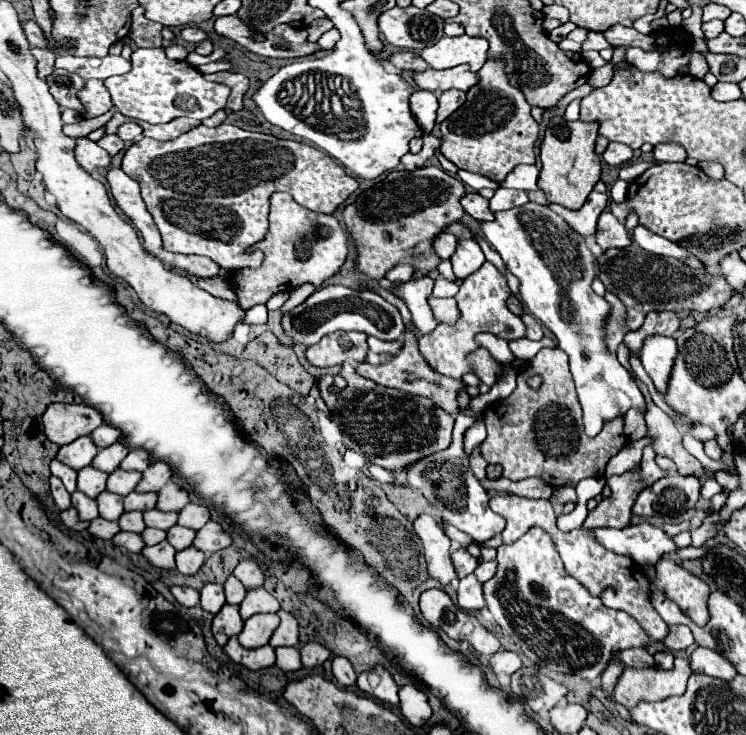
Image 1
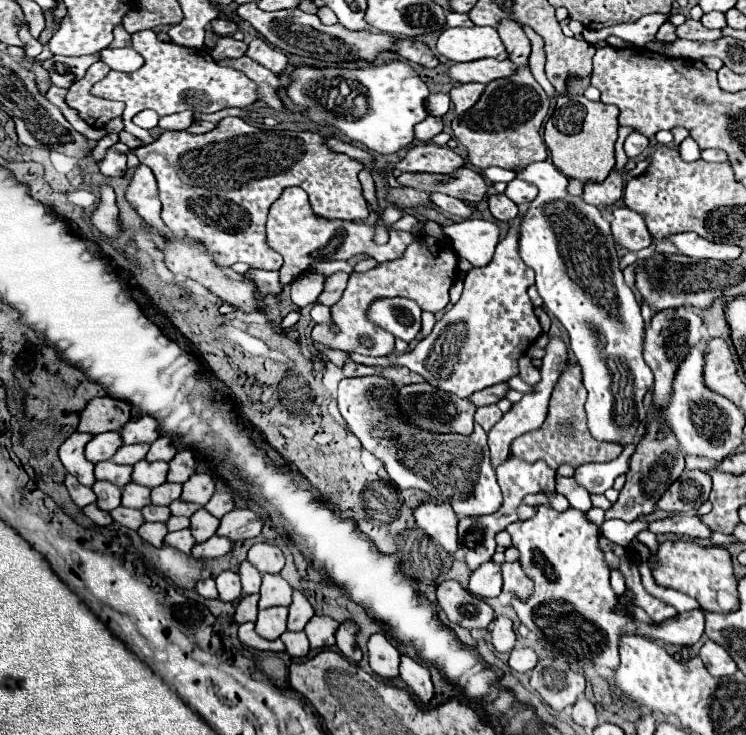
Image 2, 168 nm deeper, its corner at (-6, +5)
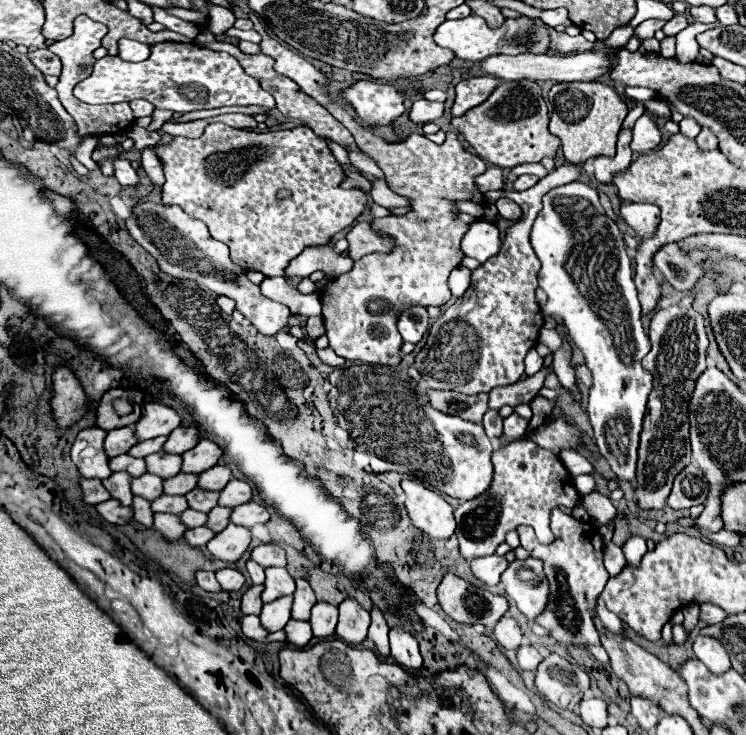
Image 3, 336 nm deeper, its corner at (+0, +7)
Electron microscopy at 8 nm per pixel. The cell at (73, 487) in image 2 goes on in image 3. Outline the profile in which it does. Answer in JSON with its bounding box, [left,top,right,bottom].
[78,480,110,504]

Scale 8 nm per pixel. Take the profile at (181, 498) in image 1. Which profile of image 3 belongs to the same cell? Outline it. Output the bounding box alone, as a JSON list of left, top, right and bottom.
[198,466,232,492]

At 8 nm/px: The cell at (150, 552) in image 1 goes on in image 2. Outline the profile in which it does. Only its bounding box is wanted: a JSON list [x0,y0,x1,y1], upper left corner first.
[164,530,196,554]

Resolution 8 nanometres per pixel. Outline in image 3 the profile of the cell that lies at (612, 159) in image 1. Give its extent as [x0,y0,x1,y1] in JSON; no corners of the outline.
[630,114,660,152]

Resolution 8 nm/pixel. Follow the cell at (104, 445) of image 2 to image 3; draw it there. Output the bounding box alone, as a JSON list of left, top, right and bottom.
[104,426,136,458]

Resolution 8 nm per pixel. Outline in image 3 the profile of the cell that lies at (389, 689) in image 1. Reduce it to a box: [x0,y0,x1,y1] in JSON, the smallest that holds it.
[368,608,390,658]

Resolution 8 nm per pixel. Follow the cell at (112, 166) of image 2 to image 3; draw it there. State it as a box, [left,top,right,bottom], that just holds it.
[112,158,138,186]

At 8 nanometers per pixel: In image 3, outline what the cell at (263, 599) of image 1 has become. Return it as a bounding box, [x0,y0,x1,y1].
[262,568,294,602]

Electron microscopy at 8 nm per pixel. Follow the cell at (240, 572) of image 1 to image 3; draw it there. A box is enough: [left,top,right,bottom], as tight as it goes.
[250,544,286,566]

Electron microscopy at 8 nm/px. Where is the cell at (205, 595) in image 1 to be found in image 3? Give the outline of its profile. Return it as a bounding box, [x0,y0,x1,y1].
[216,568,244,592]

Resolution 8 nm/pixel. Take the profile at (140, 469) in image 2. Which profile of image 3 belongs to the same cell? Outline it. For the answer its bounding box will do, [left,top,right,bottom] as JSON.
[144,452,182,478]

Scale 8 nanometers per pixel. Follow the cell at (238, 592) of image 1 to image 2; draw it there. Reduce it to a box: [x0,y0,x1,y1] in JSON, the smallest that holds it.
[240,560,262,594]

